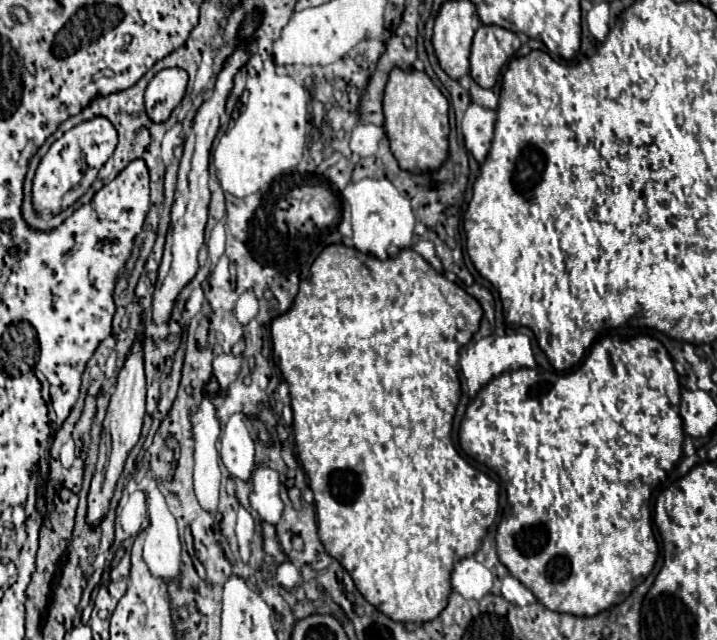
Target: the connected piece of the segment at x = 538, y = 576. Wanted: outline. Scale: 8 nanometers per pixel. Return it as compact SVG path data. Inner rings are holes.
M637 335L629 339L603 337L591 347L583 365L575 371L569 371L567 375L547 373L543 369L517 369L517 371L503 373L493 381L489 381L489 385L485 385L477 393L477 397L469 403L459 427L459 445L469 457L491 467L501 477L507 489L509 507L513 511L513 517L503 519L497 527L495 537L497 537L499 559L509 569L509 573L517 577L525 587L529 587L537 597L537 601L541 601L547 609L557 613L585 615L585 617L597 615L599 611L621 603L633 591L637 581L641 581L651 573L657 559L657 543L651 529L649 509L645 505L651 497L651 485L657 485L661 483L661 479L665 479L665 471L661 471L659 465L669 465L671 469L683 455L685 433L681 429L679 403L681 403L681 387L679 387L679 375L673 369L673 361L667 349L649 335Z

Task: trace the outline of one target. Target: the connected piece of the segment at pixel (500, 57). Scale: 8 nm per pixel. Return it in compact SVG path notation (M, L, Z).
M481 25L471 47L471 77L475 83L485 89L493 87L499 71L519 47L517 33L497 25Z

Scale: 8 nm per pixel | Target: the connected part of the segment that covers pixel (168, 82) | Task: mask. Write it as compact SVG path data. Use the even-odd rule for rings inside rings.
M179 67L159 71L145 89L145 109L147 115L155 121L167 121L171 111L179 105L185 95L187 73Z

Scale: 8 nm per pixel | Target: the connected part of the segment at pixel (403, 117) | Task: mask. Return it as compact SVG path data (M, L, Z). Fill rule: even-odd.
M395 67L389 73L383 97L383 111L385 111L385 133L391 141L391 151L399 161L399 167L405 171L425 171L441 167L443 159L447 157L449 147L449 101L445 95L433 85L425 71L409 69L403 71Z

